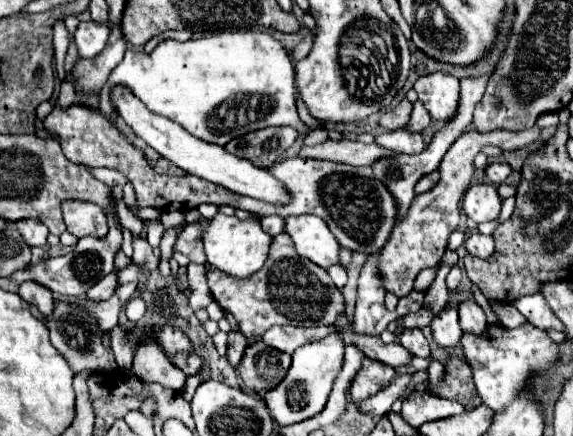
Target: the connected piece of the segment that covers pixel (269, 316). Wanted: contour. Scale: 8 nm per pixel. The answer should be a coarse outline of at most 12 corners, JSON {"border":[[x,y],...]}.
{"border":[[274,237],[246,279],[208,271],[248,339],[272,325],[334,325],[346,301],[326,269]]}

